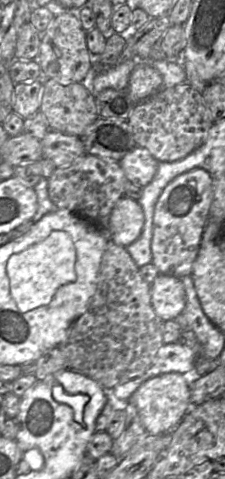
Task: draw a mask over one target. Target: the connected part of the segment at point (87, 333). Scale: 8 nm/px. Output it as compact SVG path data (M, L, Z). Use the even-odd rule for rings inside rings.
M109 240L89 306L57 347L64 356L66 369L95 380L103 389L113 389L143 375L163 344L164 322L151 306L150 285L141 278L139 267L126 248Z

